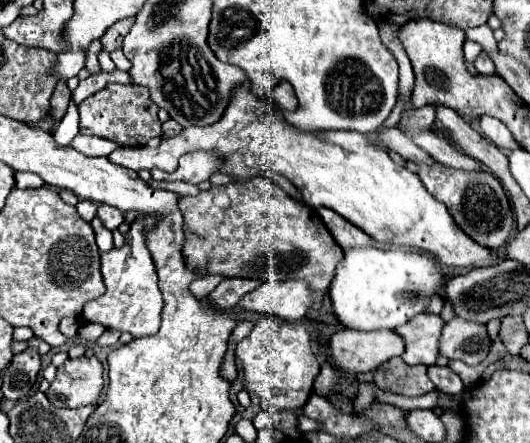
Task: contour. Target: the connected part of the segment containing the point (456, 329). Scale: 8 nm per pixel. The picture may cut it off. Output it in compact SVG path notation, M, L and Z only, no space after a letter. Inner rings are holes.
M454 316L442 328L440 356L446 356L448 360L462 360L476 366L488 356L490 346L492 342L484 324Z

